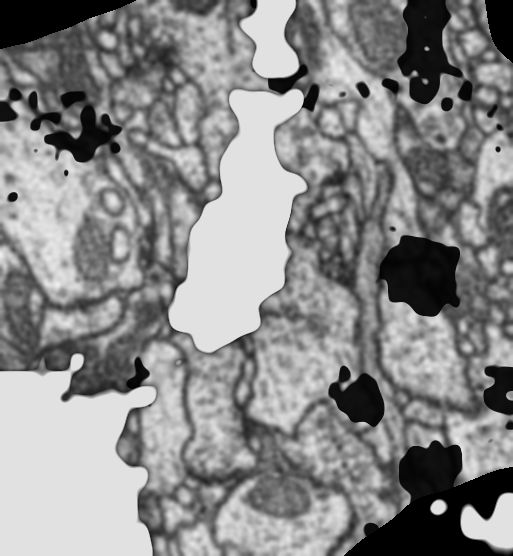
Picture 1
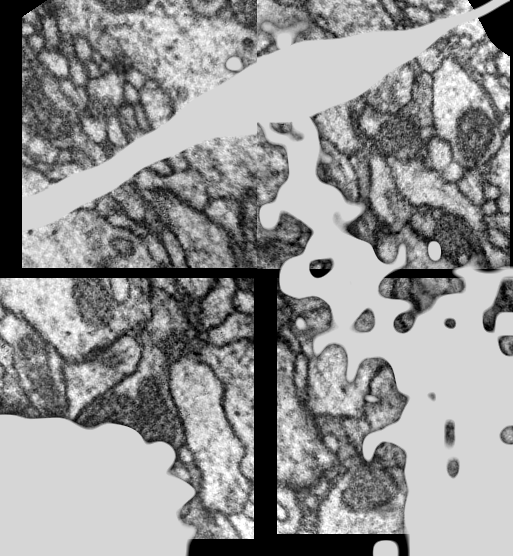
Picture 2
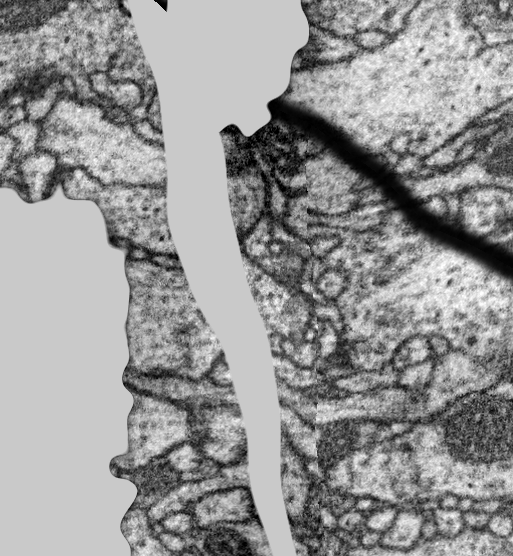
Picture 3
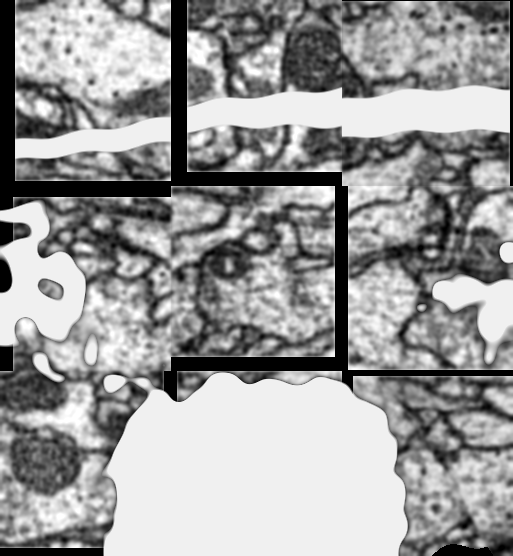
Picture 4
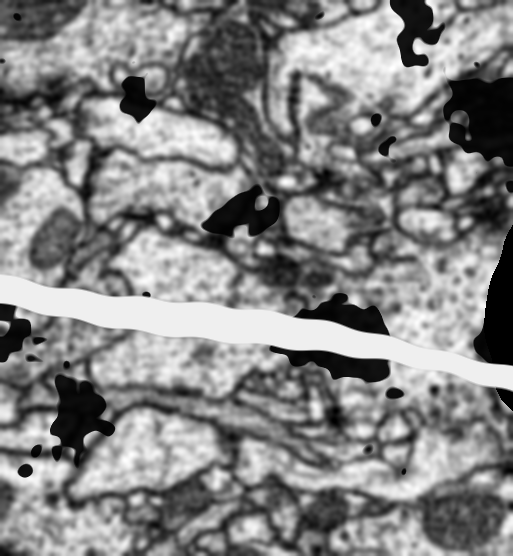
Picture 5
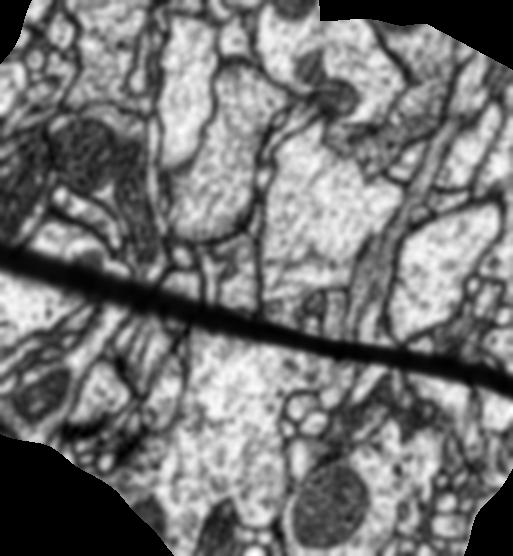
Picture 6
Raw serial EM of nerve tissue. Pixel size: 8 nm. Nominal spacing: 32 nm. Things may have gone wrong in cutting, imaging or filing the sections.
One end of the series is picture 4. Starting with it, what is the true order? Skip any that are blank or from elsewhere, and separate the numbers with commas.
4, 2, 1, 5, 3, 6

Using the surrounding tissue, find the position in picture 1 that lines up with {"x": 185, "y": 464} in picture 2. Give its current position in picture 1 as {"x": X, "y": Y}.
{"x": 131, "y": 437}

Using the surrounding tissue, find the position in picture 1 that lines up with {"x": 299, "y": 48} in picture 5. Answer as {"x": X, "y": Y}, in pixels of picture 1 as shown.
{"x": 56, "y": 285}

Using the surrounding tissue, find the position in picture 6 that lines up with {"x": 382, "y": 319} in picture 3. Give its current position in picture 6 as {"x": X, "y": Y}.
{"x": 286, "y": 363}

